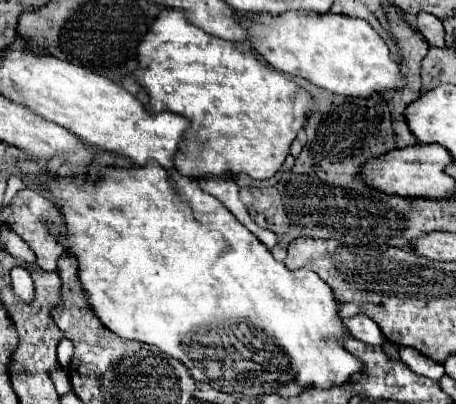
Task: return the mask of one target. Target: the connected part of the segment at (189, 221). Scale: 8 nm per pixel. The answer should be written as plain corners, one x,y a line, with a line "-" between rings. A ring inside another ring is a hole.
16,158
16,166
30,182
44,184
50,190
50,200
62,214
64,232
58,238
62,238
60,242
68,254
78,256
82,292
98,320
116,336
158,346
180,360
198,382
202,380
202,368
186,356
186,340
194,336
194,328
226,324
226,320
230,324
250,320
254,328
262,328
266,336
274,336
278,348
290,356
294,380
302,388
332,388
362,370
362,362
338,344
348,330
338,316
338,302
322,278
306,268
288,270
282,262
274,260
270,250
222,202
202,191
196,179
182,176
176,169
162,168
156,160
134,168
106,168
94,182
80,176
50,176
32,158
-
170,178
176,183
176,190

